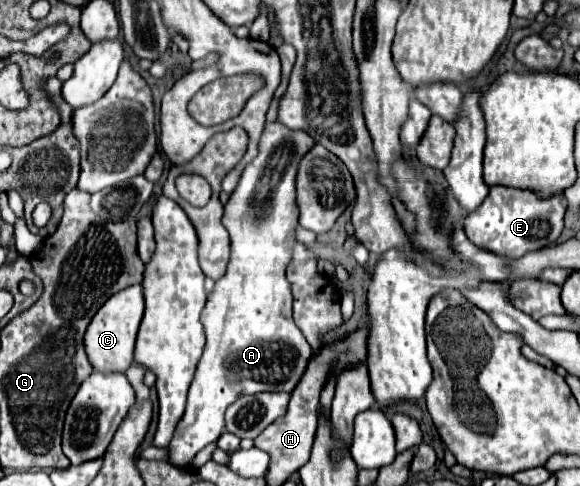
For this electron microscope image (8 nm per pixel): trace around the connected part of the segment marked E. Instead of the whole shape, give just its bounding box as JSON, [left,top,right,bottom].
[464,186,564,258]

